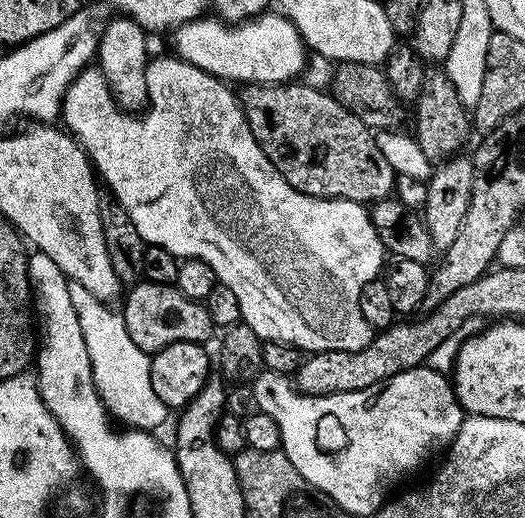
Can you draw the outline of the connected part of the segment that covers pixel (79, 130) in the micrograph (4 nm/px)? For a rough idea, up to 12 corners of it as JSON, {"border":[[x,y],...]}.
{"border":[[98,68],[61,122],[148,246],[262,340],[364,350],[368,207],[290,186],[226,81]]}

